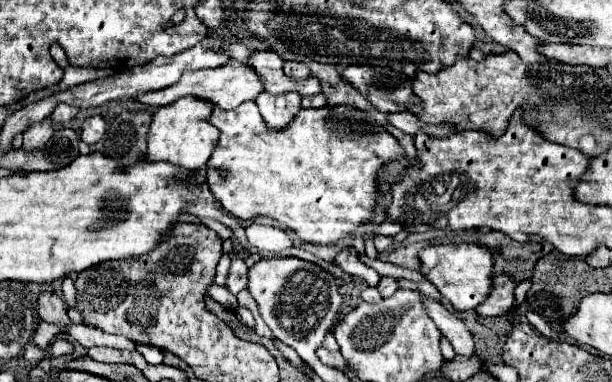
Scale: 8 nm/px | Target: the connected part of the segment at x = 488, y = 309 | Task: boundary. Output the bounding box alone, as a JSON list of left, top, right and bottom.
[476,275,514,317]

